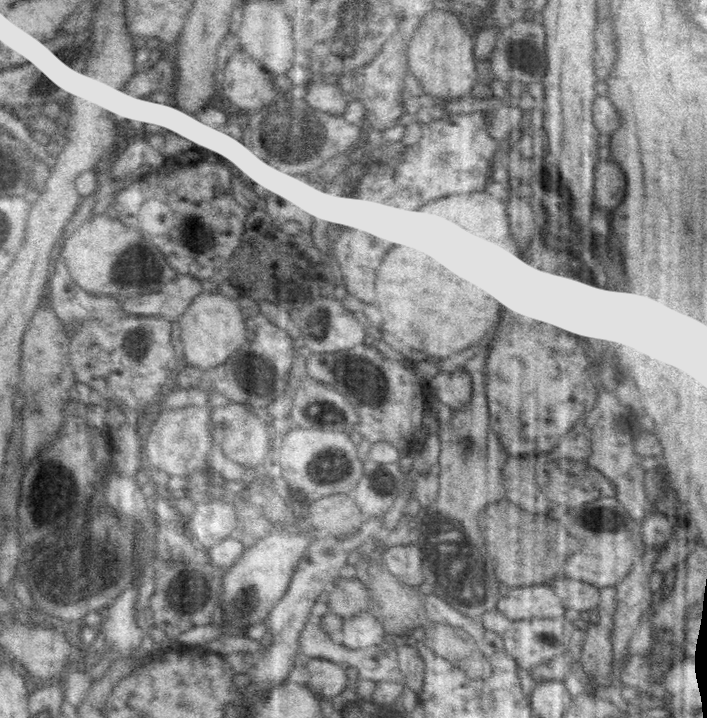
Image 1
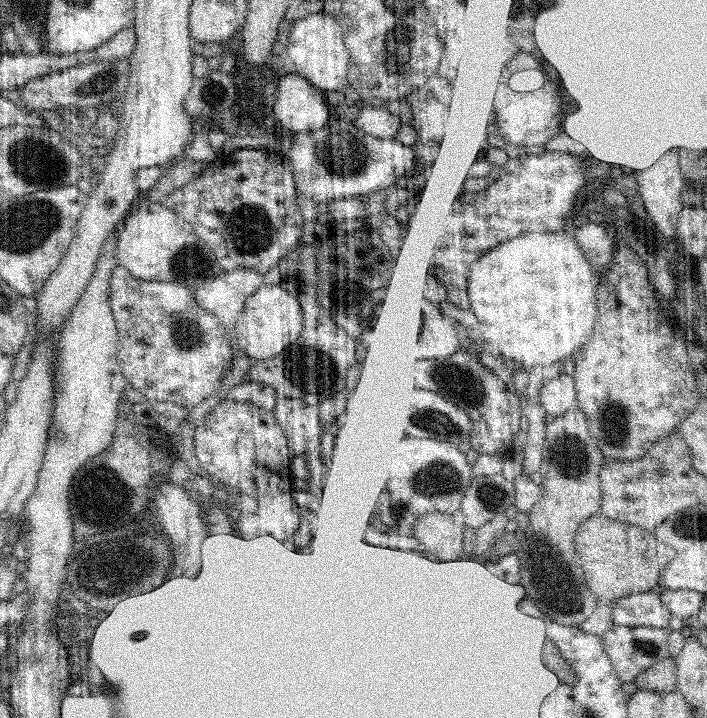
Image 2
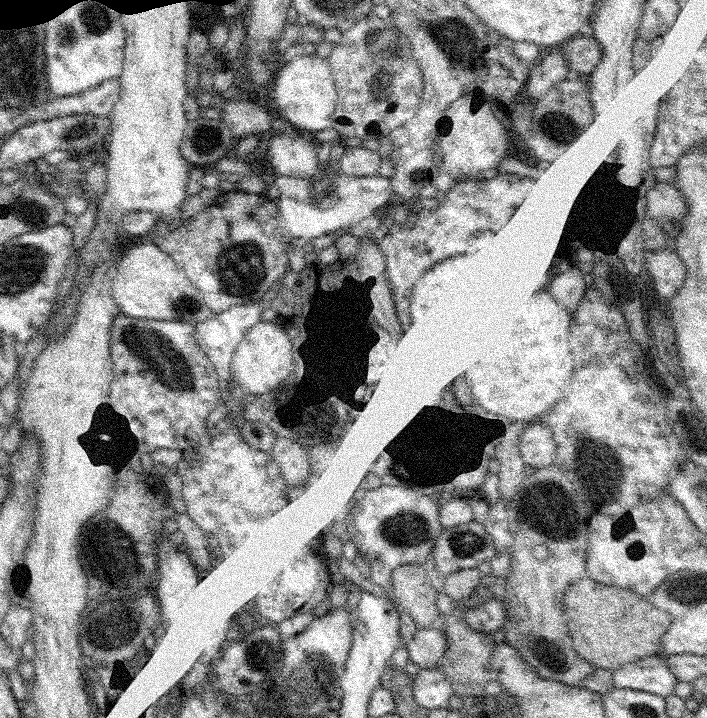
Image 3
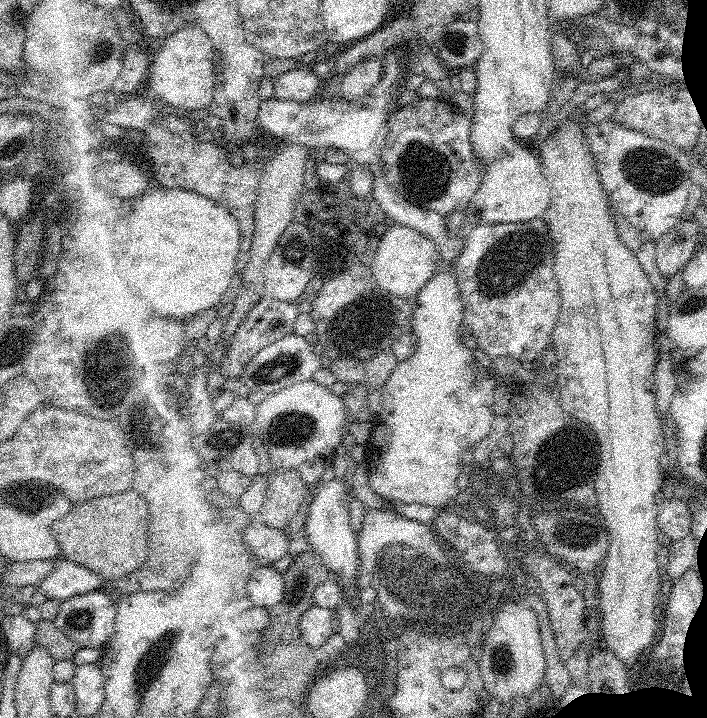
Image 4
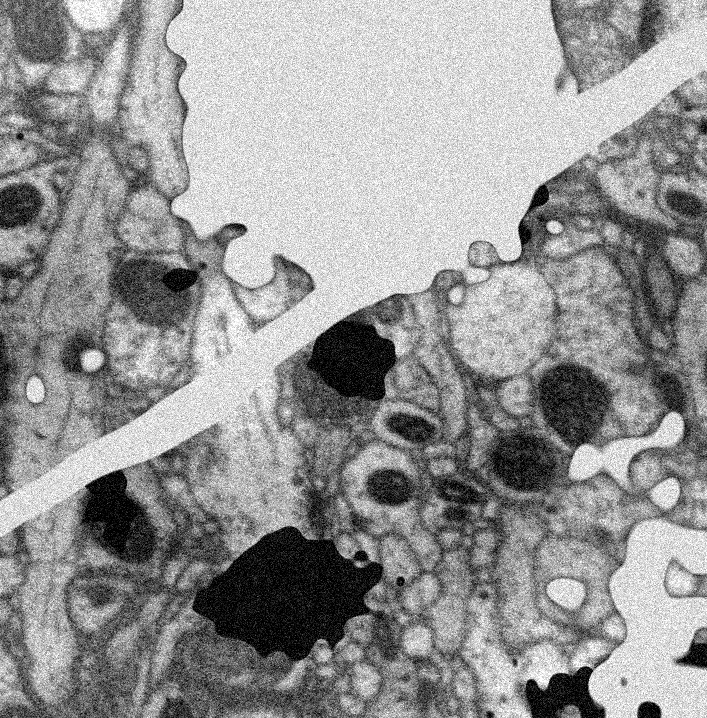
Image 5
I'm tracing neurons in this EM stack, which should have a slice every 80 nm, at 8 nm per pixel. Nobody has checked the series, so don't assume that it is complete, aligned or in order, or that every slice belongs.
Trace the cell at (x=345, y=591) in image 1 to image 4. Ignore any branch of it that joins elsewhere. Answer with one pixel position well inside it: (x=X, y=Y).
(x=269, y=545)

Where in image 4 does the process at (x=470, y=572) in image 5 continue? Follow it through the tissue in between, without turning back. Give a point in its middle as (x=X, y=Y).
(x=232, y=562)

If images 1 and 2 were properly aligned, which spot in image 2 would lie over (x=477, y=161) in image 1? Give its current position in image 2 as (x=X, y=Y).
(x=559, y=199)

